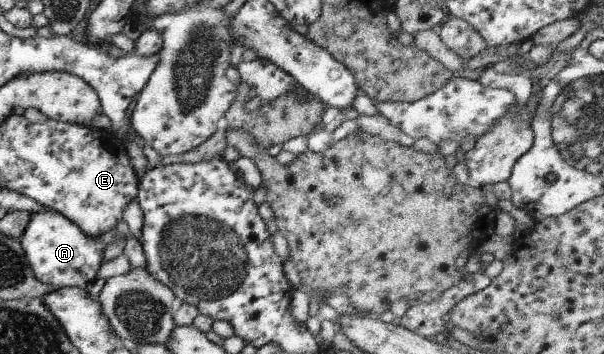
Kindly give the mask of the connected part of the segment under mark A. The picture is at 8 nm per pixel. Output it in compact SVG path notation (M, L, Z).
M44 211L44 213L30 213L30 219L20 234L19 243L30 270L37 281L52 287L78 287L85 290L85 286L95 279L95 274L101 265L104 247L112 245L118 239L127 239L126 235L116 229L104 231L98 237L86 237L82 229L78 229L60 213Z

